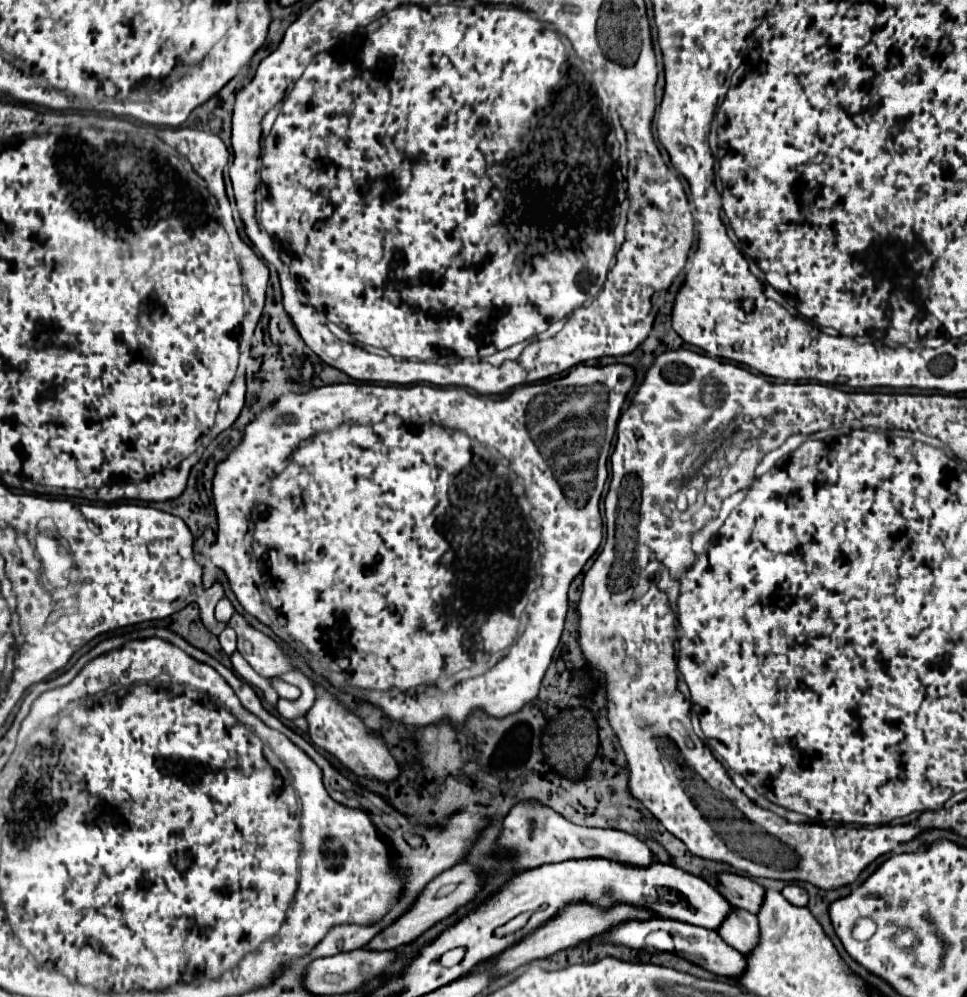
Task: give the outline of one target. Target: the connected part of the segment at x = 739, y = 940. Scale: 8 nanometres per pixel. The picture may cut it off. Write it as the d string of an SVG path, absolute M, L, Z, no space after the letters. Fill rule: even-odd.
M732 906L730 914L724 918L724 924L720 924L718 934L724 942L728 942L732 948L744 954L756 944L758 920L754 914Z

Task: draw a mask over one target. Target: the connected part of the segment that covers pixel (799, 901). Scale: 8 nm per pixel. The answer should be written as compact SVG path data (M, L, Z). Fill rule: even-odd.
M786 884L782 890L782 896L786 900L790 900L794 906L806 906L808 902L808 894L804 888L800 888L798 884Z

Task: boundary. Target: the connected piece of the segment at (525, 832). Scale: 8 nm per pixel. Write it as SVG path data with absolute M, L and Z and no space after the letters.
M522 800L508 812L498 842L506 850L510 850L516 856L518 866L526 870L572 858L610 858L634 866L648 866L654 862L654 856L644 840L622 830L576 826L538 800Z

